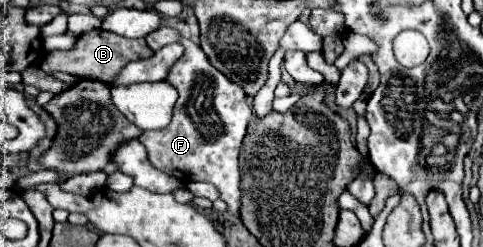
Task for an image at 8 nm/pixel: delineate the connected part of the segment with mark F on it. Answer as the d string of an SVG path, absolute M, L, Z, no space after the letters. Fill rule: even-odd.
M191 39L179 41L185 47L183 57L171 67L167 81L177 87L179 99L173 109L173 121L161 131L143 131L139 143L147 149L149 163L179 179L181 183L205 181L219 189L219 197L227 203L227 213L239 217L241 201L241 171L239 149L245 137L247 123L253 115L247 95L239 85L219 73L199 45Z

